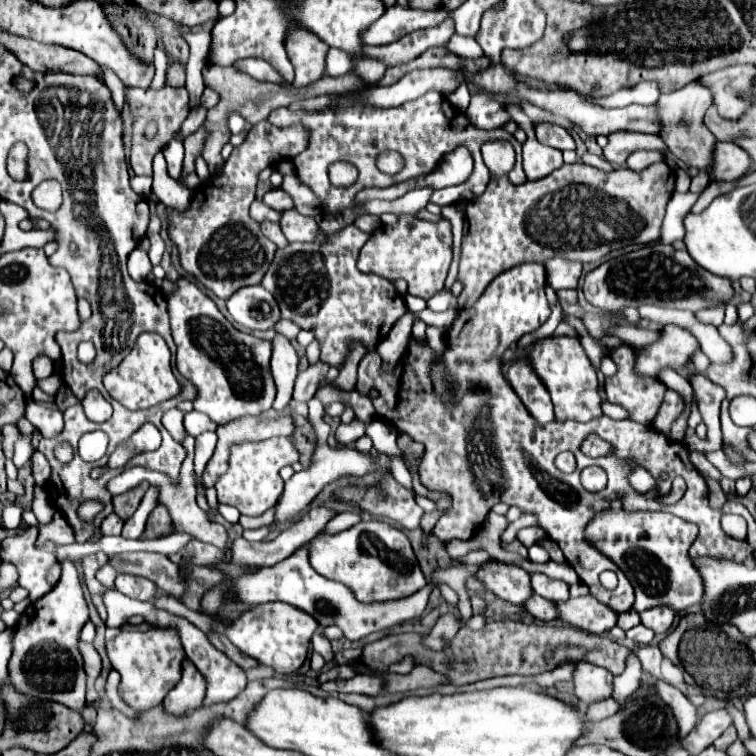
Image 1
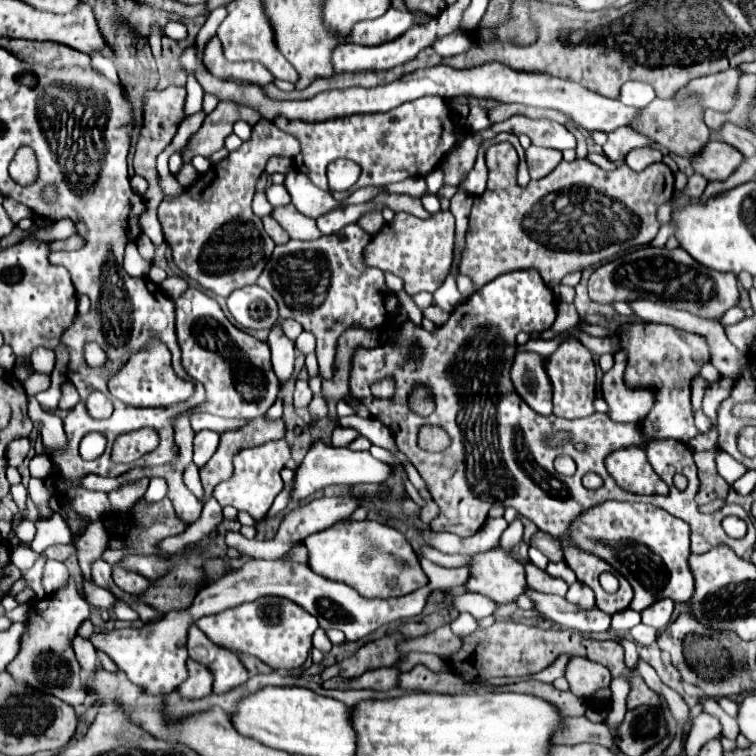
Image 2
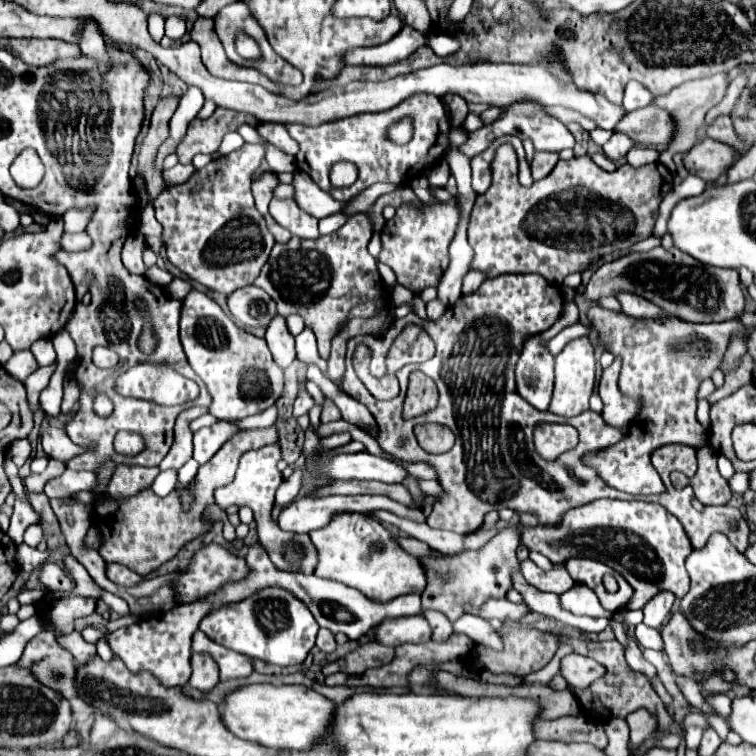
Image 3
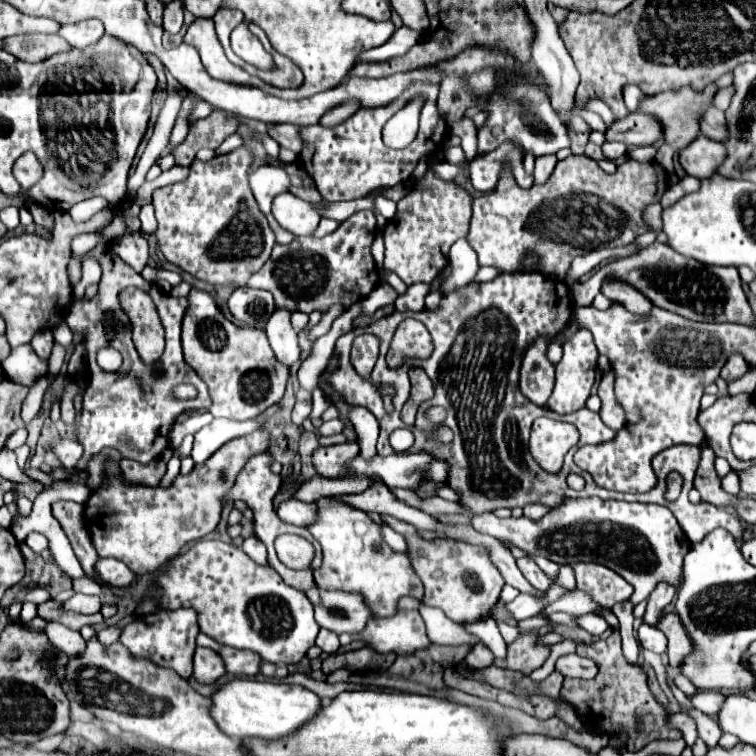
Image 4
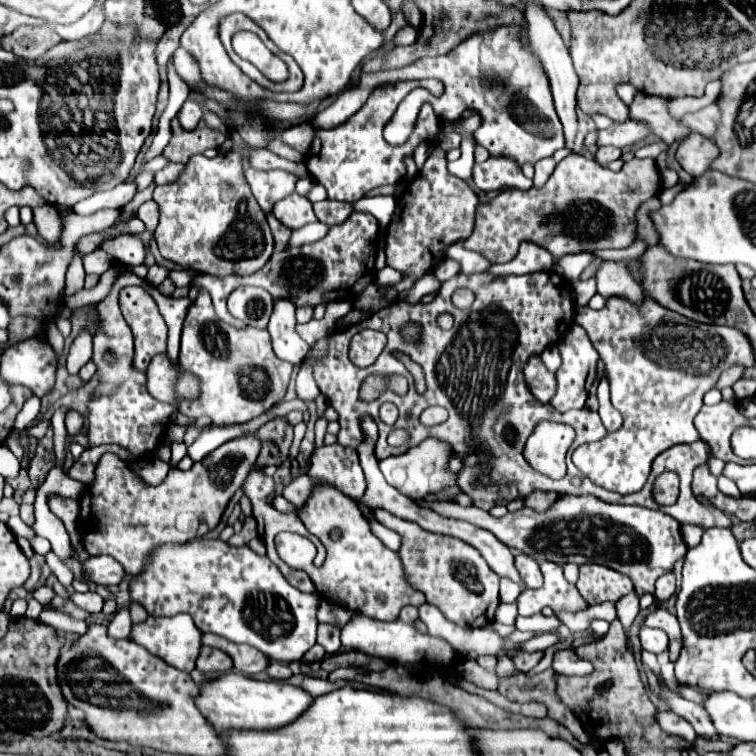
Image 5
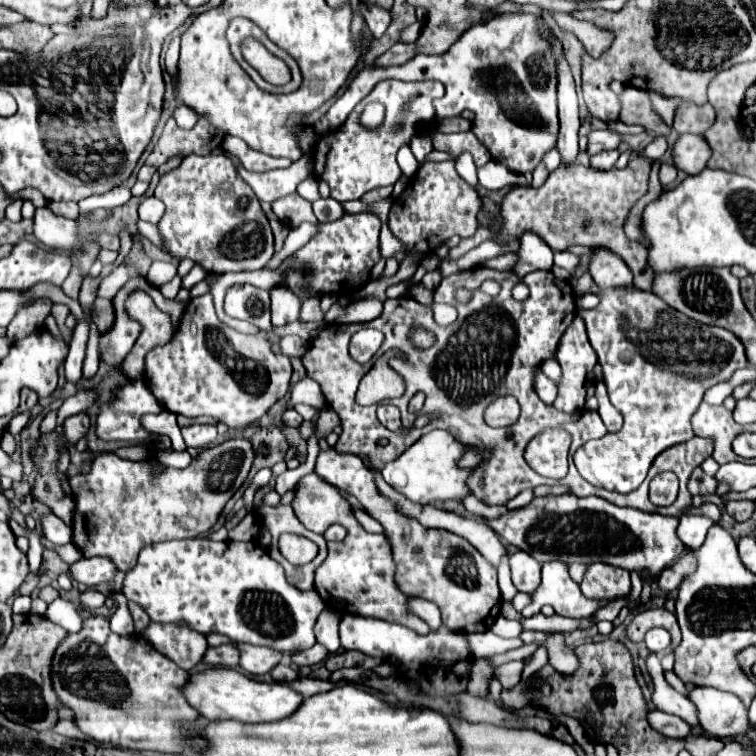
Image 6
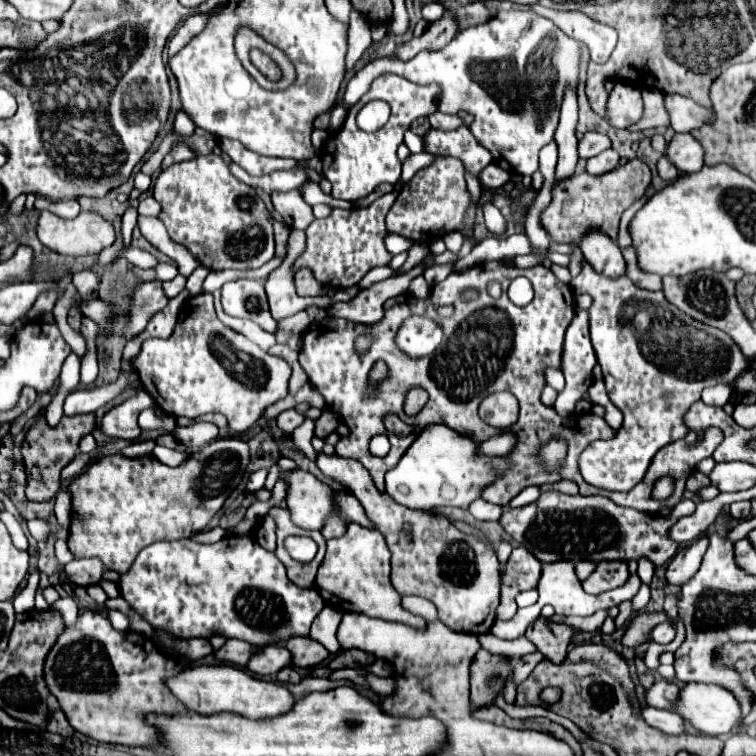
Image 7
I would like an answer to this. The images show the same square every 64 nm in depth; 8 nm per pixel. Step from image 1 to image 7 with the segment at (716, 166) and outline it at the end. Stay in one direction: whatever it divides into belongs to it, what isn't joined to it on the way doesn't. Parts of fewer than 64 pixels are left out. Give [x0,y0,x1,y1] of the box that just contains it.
[666,134,704,172]

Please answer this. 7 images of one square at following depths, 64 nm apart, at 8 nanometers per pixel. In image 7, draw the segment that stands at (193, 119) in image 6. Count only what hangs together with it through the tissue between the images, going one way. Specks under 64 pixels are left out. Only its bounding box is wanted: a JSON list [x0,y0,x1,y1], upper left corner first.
[174,112,194,136]

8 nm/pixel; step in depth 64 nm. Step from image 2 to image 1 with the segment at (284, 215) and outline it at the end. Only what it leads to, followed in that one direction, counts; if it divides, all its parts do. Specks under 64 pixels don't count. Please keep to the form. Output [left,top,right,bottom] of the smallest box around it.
[280,208,318,242]

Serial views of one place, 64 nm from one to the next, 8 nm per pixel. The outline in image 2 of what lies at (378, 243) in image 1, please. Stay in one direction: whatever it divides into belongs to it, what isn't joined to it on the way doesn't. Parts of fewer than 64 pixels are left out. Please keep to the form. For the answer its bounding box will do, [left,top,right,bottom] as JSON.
[366,210,454,296]

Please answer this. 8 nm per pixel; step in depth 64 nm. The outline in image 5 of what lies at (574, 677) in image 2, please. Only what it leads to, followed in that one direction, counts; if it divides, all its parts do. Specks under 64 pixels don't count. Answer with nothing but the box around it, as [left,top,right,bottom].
[552,650,592,676]

